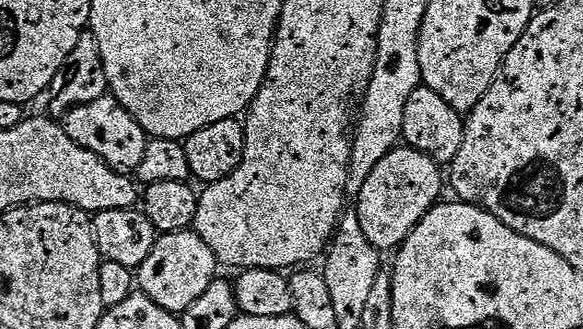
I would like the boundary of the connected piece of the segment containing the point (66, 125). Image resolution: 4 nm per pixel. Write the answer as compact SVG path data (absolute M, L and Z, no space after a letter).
M112 95L70 109L64 114L63 128L72 141L79 143L79 147L106 161L116 173L126 175L132 174L139 167L139 163L143 163L143 155L151 140L144 127Z

